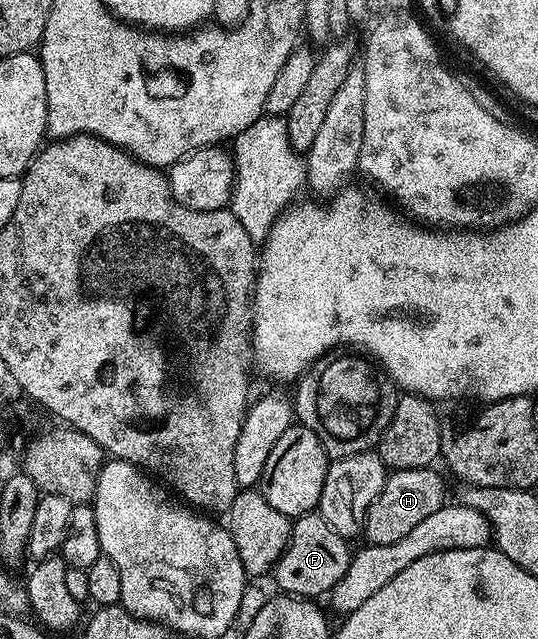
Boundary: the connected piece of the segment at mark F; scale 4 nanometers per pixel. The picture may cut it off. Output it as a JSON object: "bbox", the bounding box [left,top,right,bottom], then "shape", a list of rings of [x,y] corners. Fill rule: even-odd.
{"bbox":[271,513,351,597],"shape":[[[320,513],[296,516],[289,529],[289,543],[271,572],[271,579],[277,582],[276,590],[298,597],[328,596],[349,568],[351,550],[345,543],[346,536],[335,533]]]}

